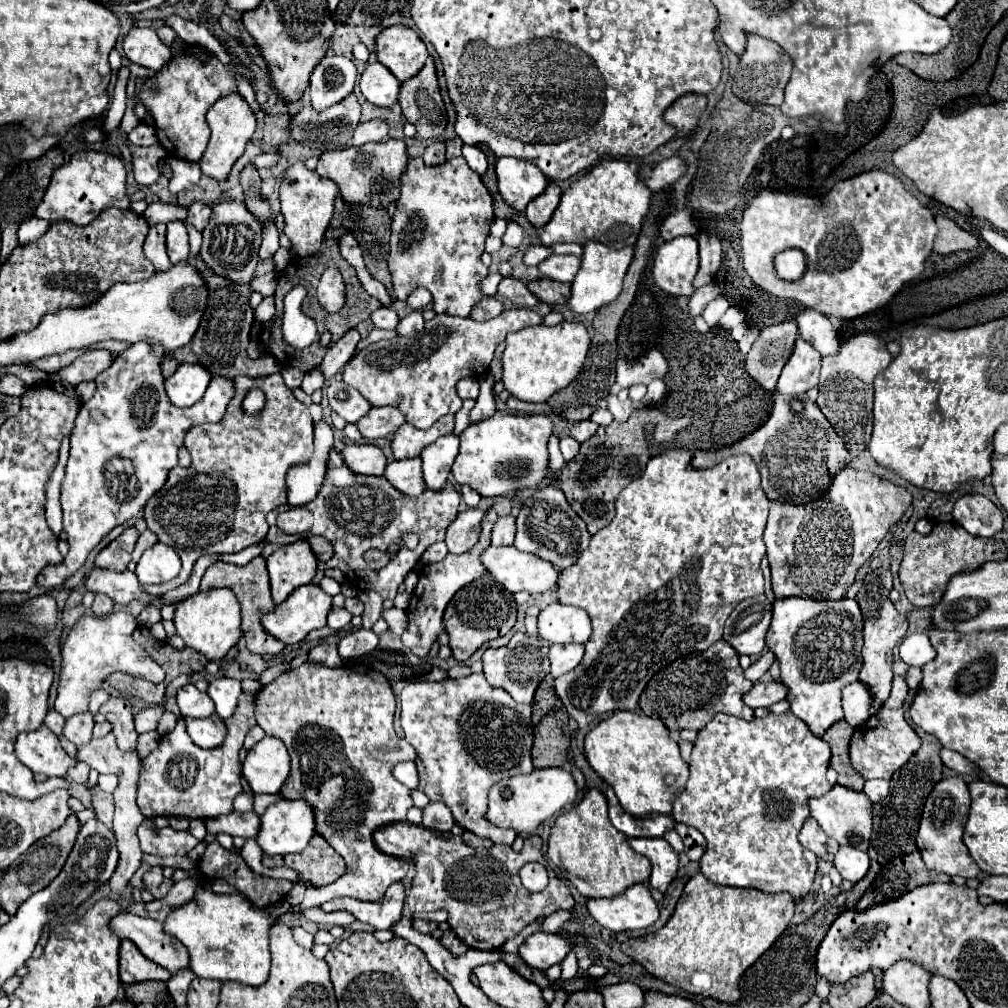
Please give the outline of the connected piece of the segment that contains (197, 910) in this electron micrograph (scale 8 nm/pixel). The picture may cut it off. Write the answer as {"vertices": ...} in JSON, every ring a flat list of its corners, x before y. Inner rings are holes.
{"vertices":[[199,886,193,900,173,908,165,920,165,934,177,938,187,946,191,956,191,970,199,978,219,982,241,982,249,986,261,986,269,976,269,926,273,918,279,918,290,908,284,900,267,910,255,908,243,896,217,896,209,886]]}

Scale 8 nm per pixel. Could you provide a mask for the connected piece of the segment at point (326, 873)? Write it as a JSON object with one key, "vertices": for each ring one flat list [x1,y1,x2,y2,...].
{"vertices":[[319,834,311,838,311,844,307,844,303,852,291,856,263,856,263,864,293,868,315,886,329,886,345,874,343,858]]}

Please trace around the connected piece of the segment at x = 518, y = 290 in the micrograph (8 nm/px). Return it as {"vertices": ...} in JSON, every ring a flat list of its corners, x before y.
{"vertices":[[503,278,501,284,498,286,498,292,507,298,511,304,515,306,527,306,527,308,533,308,539,300,527,290,527,286,521,282,521,280,515,280,515,278]]}

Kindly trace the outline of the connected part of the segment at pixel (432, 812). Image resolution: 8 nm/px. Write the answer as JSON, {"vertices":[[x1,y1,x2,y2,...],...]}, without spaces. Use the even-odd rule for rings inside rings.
{"vertices":[[429,802,423,808,423,826,435,832,451,832,453,828,453,816,449,808,441,802]]}

